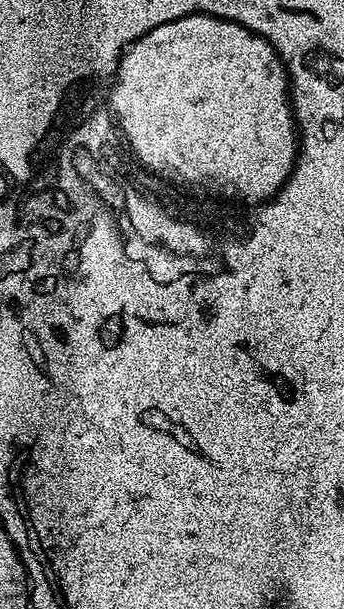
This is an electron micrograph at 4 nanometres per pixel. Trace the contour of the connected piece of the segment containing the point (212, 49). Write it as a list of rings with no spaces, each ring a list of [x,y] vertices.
[[[197,16],[168,31],[161,31],[152,38],[145,37],[141,44],[137,44],[141,51],[141,62],[134,63],[126,75],[128,95],[122,99],[117,116],[121,116],[121,124],[125,124],[129,140],[133,140],[133,148],[141,152],[141,160],[145,160],[149,168],[157,168],[157,172],[169,172],[173,180],[185,180],[185,184],[205,184],[205,188],[221,188],[221,192],[237,192],[237,196],[249,196],[249,200],[257,200],[257,196],[269,196],[269,192],[273,192],[273,188],[277,188],[277,184],[285,180],[287,162],[299,124],[293,119],[293,106],[288,104],[289,77],[277,74],[263,78],[263,70],[259,70],[259,44],[262,42],[263,40],[257,40],[257,36],[249,36],[249,32],[241,32],[241,28],[225,27],[220,20],[201,20],[201,16]]]

